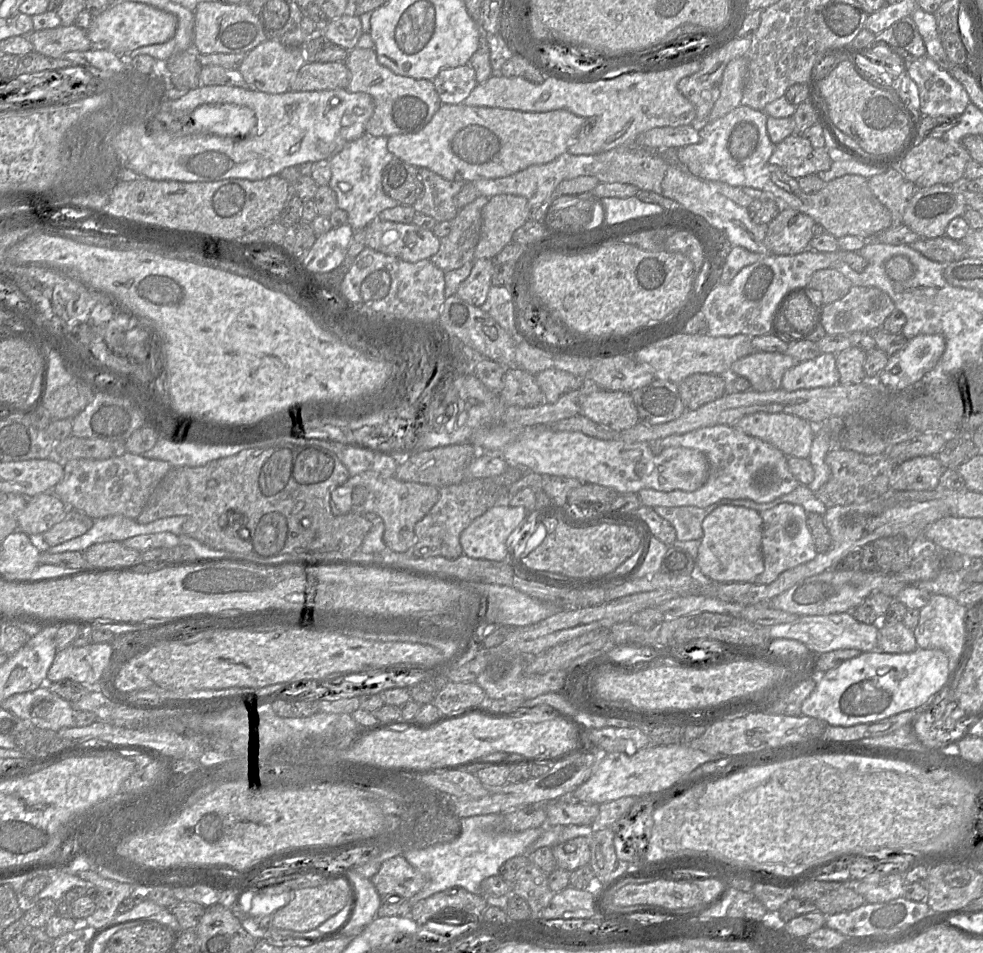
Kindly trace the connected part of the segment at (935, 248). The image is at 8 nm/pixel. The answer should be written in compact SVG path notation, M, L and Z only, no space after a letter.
M946 235L937 238L919 238L910 247L928 259L949 264L965 258L967 247L965 242L957 241Z

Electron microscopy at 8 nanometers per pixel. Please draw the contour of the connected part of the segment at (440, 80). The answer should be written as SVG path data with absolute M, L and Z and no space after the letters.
M469 64L442 70L432 82L442 104L462 103L478 84Z

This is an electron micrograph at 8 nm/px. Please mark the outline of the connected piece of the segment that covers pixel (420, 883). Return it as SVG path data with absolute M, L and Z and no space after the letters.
M402 855L384 860L379 871L370 879L381 902L391 896L411 898L425 885L425 877Z

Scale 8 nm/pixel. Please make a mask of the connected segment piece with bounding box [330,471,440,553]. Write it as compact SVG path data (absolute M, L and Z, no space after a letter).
M364 471L350 476L331 493L330 506L334 515L347 513L375 513L384 523L383 541L389 551L405 553L415 543L415 524L436 504L439 488L416 482L405 482L395 476L381 476L375 471Z

